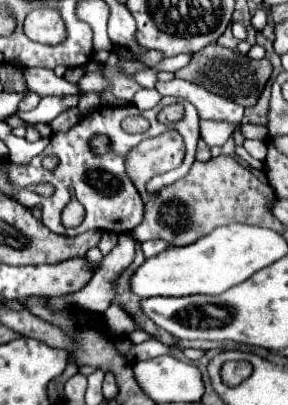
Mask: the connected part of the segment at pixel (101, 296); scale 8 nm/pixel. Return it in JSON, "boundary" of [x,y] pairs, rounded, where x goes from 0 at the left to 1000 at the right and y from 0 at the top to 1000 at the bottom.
{"boundary":[[[448,575],[413,580],[406,610],[378,630],[358,635],[323,689],[281,719],[253,728],[219,728],[219,733],[177,733],[163,753],[177,763],[212,763],[226,753],[267,753],[302,768],[365,768],[399,733],[399,699],[413,679],[462,649],[462,635],[469,635],[462,585]]]}

